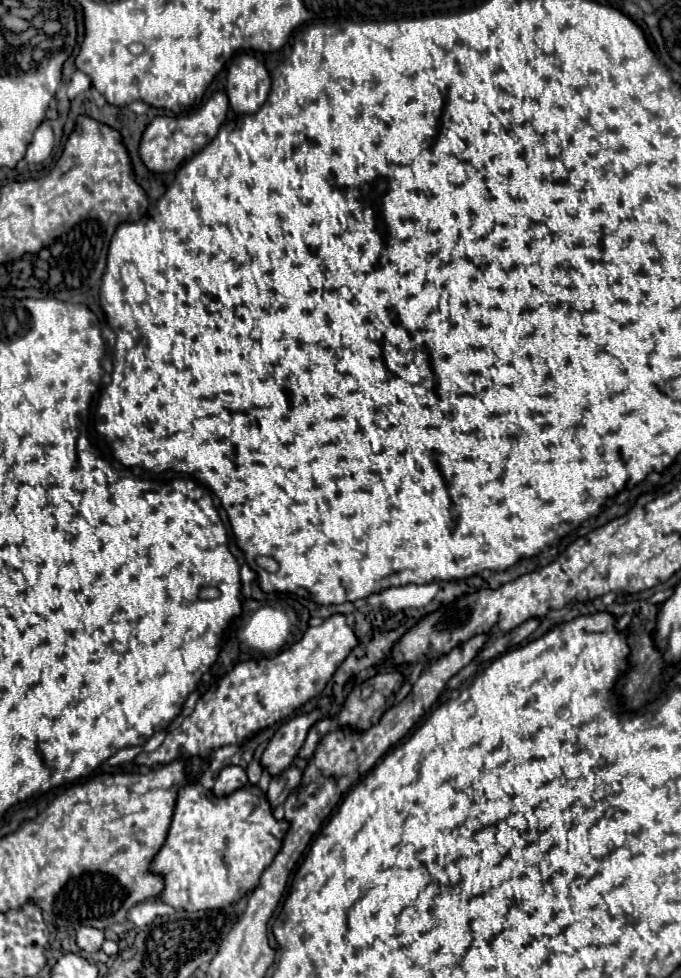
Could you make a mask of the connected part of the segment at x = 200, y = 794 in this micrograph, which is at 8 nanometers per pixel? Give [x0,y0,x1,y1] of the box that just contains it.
[150,783,288,911]

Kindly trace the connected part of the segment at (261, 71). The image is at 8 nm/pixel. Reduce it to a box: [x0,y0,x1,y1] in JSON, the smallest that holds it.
[226,53,272,113]

